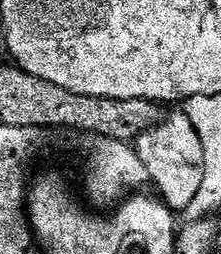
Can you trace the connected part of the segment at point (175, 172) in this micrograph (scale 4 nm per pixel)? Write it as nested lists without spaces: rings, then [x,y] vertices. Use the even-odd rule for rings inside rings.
[[[183,113],[165,114],[159,123],[135,136],[134,146],[142,165],[146,165],[151,186],[160,190],[159,198],[173,213],[187,212],[190,201],[198,197],[198,189],[204,180],[202,141],[198,141],[198,133],[194,125],[190,125],[190,117]]]

